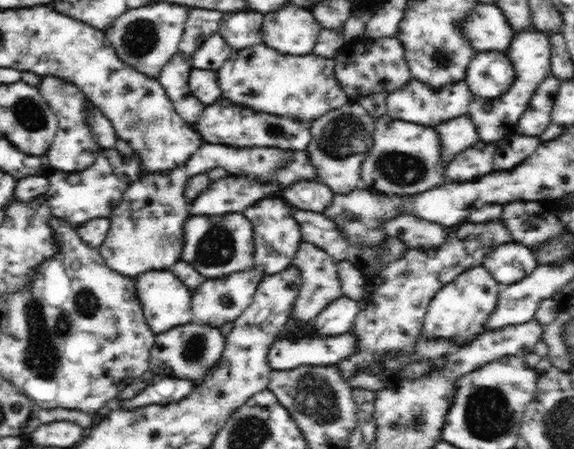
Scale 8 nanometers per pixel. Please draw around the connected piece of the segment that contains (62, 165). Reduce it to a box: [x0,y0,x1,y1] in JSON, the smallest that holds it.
[37,76,101,173]

